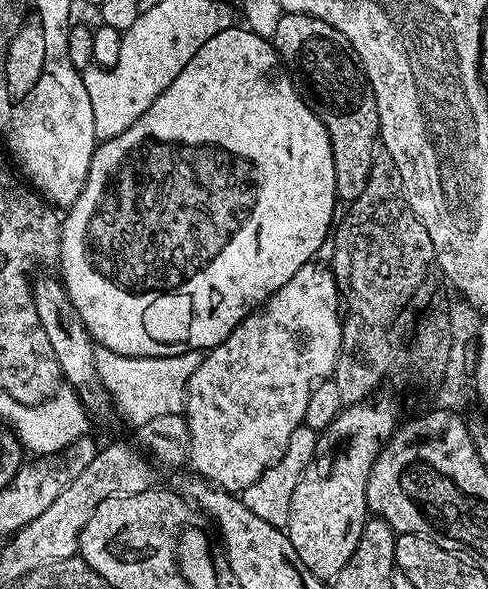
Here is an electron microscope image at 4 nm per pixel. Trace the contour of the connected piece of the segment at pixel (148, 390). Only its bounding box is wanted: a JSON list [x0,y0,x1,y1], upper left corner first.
[95,347,203,429]

